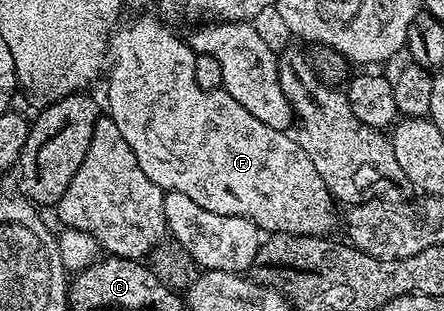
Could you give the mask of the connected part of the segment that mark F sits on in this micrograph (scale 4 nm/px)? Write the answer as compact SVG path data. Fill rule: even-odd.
M146 16L135 17L138 19L128 23L127 26L119 25L111 37L108 47L110 79L106 82L106 106L110 109L107 110L108 116L116 124L116 128L120 128L120 136L124 136L124 140L128 140L128 148L132 148L132 152L136 152L136 160L140 164L140 168L144 168L144 176L148 176L148 180L152 180L152 184L156 184L164 192L168 190L184 192L184 196L196 200L196 204L200 204L200 208L208 208L208 212L220 212L220 216L244 216L270 234L333 235L335 233L334 225L337 222L339 225L340 222L340 214L338 218L337 212L334 211L335 199L324 184L324 180L320 180L320 172L316 172L316 164L312 164L312 160L308 160L308 152L304 152L297 137L291 136L285 130L268 128L268 124L256 120L256 116L252 116L252 112L246 111L238 101L232 100L232 96L226 90L221 88L205 90L198 83L198 66L193 62L195 59L192 57L189 45L183 39L181 42L168 27L161 26L152 18L142 17Z

